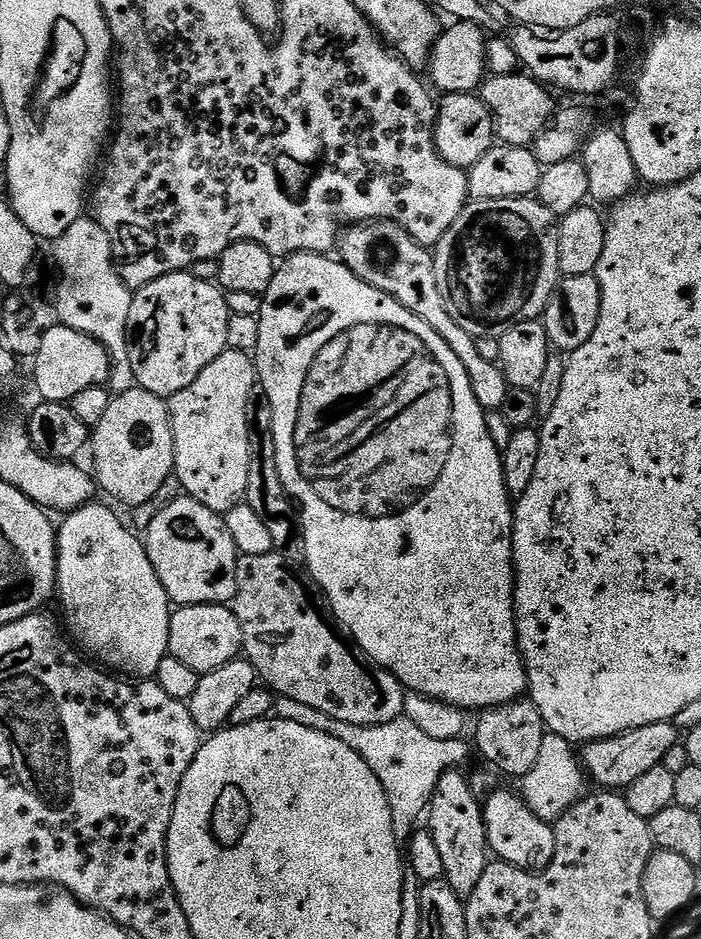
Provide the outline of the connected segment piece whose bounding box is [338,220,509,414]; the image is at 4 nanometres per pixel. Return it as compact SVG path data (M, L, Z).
M366 220L343 229L338 241L338 256L358 279L367 284L373 284L387 296L394 297L399 304L406 306L406 310L418 314L418 318L422 318L422 322L426 322L426 326L430 326L444 339L446 346L450 346L450 350L454 350L454 354L458 354L458 362L462 362L462 366L466 366L466 374L470 378L474 398L478 398L485 413L495 413L502 406L502 401L506 399L509 390L508 379L504 377L504 372L500 369L499 364L486 362L486 358L482 358L482 353L478 351L476 345L476 337L466 334L466 330L462 330L462 326L458 326L458 322L454 322L454 318L450 318L450 310L446 310L446 306L442 302L442 290L438 290L433 253L425 245L418 243L398 222Z

